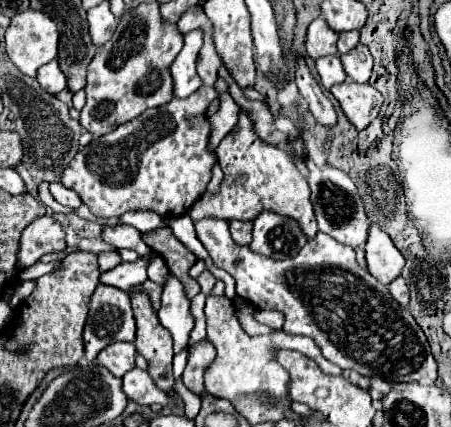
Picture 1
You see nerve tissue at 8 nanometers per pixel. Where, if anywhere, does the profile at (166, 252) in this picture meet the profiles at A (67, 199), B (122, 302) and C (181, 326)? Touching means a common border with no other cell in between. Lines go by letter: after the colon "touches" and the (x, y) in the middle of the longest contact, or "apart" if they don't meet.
A: apart
B: apart
C: touches (183, 289)

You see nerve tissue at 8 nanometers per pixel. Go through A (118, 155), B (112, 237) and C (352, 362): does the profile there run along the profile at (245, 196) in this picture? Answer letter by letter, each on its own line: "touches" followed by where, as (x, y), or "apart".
A: touches (194, 203)
B: apart
C: touches (211, 217)

